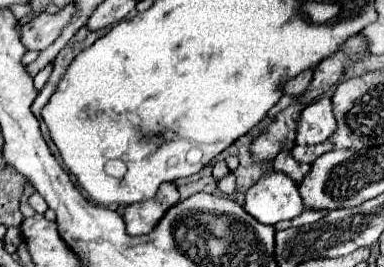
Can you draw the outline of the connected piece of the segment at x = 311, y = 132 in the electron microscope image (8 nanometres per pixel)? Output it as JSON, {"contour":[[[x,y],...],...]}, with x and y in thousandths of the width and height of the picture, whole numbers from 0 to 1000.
{"contour":[[[859,363],[807,386],[776,453],[776,543],[828,543],[870,506],[875,453]]]}

